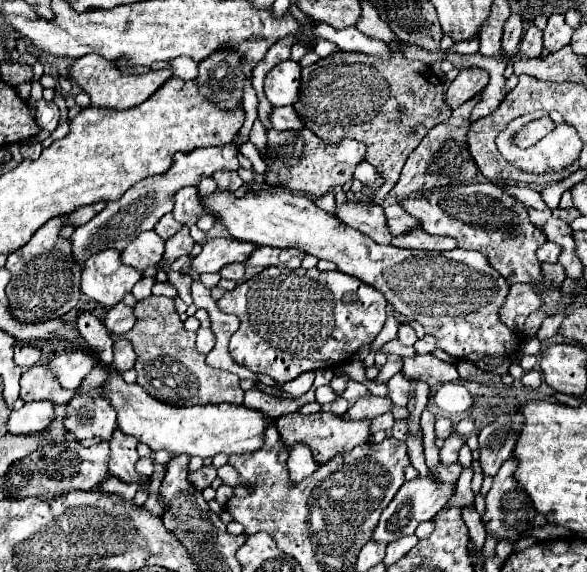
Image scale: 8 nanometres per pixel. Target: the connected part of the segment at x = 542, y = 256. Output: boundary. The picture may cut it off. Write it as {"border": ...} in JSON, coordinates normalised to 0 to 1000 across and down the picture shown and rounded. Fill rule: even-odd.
{"border":[[[928,423],[918,437],[915,437],[915,451],[918,458],[949,458],[956,444],[956,430],[942,427],[942,423]]]}

